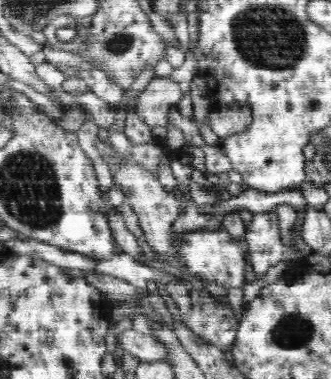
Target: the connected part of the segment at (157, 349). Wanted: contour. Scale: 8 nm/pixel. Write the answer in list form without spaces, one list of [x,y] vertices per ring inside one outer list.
[[[130,329],[117,339],[124,351],[137,357],[140,362],[164,361],[164,357],[166,357],[164,344],[158,342],[152,335],[144,335]]]

